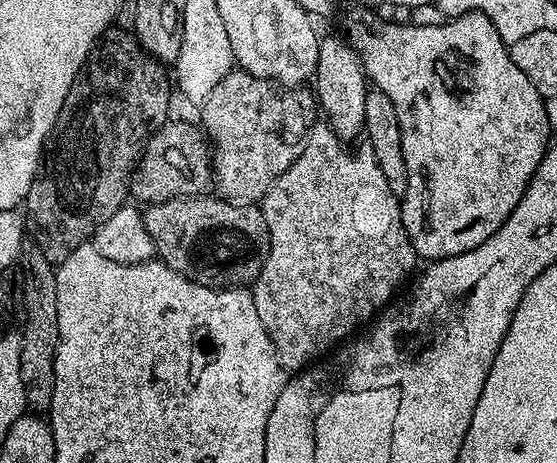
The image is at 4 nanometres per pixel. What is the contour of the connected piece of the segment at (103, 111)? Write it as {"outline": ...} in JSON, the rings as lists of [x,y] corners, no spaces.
{"outline":[[[110,32],[87,55],[79,75],[71,83],[71,91],[67,91],[59,119],[55,119],[55,127],[45,143],[37,169],[37,185],[31,183],[31,191],[23,202],[28,232],[34,232],[40,238],[44,250],[41,257],[46,262],[59,263],[67,259],[73,246],[97,221],[107,223],[107,219],[126,204],[130,196],[129,179],[138,156],[145,150],[152,133],[171,117],[169,85],[164,81],[165,73],[161,69],[164,69],[162,62],[148,56],[136,36],[128,32]]]}

